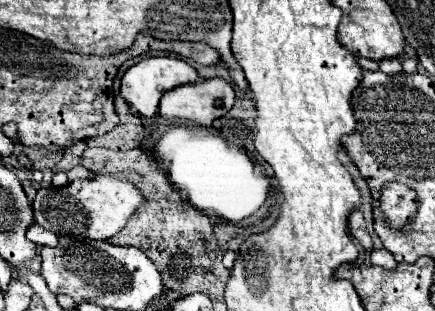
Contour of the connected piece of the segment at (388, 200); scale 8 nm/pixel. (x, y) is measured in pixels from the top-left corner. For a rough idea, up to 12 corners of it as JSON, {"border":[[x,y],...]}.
{"border":[[406,184],[380,190],[380,210],[400,230],[414,220],[418,196]]}

